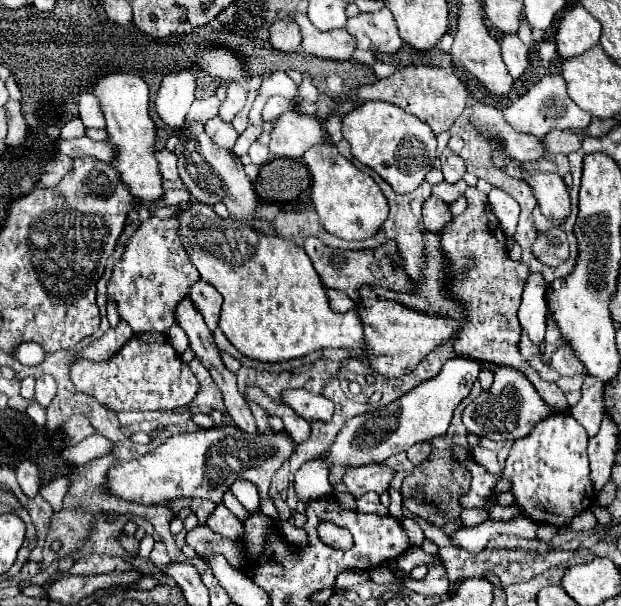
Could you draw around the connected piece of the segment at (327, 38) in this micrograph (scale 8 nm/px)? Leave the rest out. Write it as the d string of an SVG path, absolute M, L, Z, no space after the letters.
M296 15L294 21L300 25L302 49L308 55L316 55L316 57L324 57L324 59L336 59L336 61L352 59L352 53L356 49L356 39L346 29L318 31L302 15Z

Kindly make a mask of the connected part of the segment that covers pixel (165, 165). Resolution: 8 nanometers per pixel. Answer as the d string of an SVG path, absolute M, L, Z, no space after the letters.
M168 149L156 151L154 155L156 155L156 159L158 159L158 169L160 169L160 175L162 175L162 179L168 179L168 181L174 181L174 179L178 179L176 155L174 155L174 153L170 153Z

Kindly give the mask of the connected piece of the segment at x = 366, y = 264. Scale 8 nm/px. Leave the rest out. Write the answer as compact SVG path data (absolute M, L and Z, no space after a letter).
M308 237L304 241L304 249L308 253L308 257L314 263L314 269L318 271L324 287L328 289L338 289L344 291L352 301L358 303L360 293L358 289L362 285L380 285L386 287L394 293L412 293L414 291L414 283L410 279L410 275L402 269L398 269L398 273L392 273L392 269L396 269L396 265L392 263L392 257L396 257L396 243L384 243L376 249L362 249L362 251L344 251L344 249L332 249L328 245L324 245L320 239L316 237Z

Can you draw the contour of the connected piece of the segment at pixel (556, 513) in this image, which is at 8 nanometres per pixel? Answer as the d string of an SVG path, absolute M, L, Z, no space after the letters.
M570 413L550 415L548 419L538 421L528 437L514 441L502 477L514 483L512 493L516 495L516 505L530 519L564 527L574 515L592 505L594 491L590 485L586 447L586 429Z

